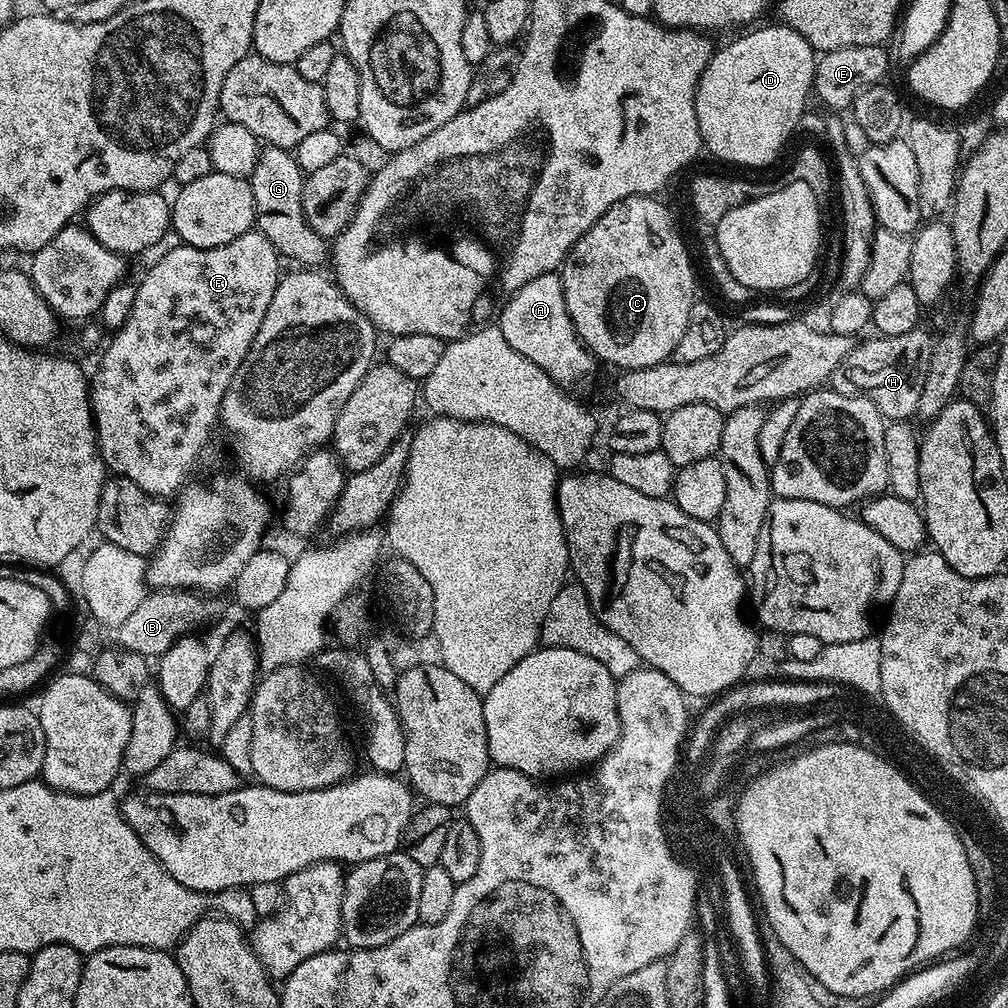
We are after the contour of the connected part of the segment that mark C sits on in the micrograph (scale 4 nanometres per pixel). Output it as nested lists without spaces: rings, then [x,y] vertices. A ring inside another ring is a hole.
[[[649,194],[627,196],[614,202],[614,206],[610,206],[610,210],[606,210],[606,214],[602,214],[602,218],[598,218],[598,222],[594,222],[582,238],[578,238],[575,246],[568,251],[559,273],[566,310],[580,341],[597,361],[605,360],[616,370],[649,368],[665,363],[671,357],[674,346],[678,346],[678,338],[686,334],[690,310],[698,300],[696,276],[692,273],[688,248],[667,206],[656,199],[660,198]]]

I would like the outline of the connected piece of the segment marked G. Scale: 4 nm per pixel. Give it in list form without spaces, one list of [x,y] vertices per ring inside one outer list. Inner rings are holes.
[[[267,145],[261,149],[259,162],[248,178],[256,212],[257,231],[270,239],[281,257],[297,260],[300,266],[320,266],[330,256],[330,244],[306,222],[302,210],[302,190],[305,172],[301,170],[295,155],[289,149]]]

